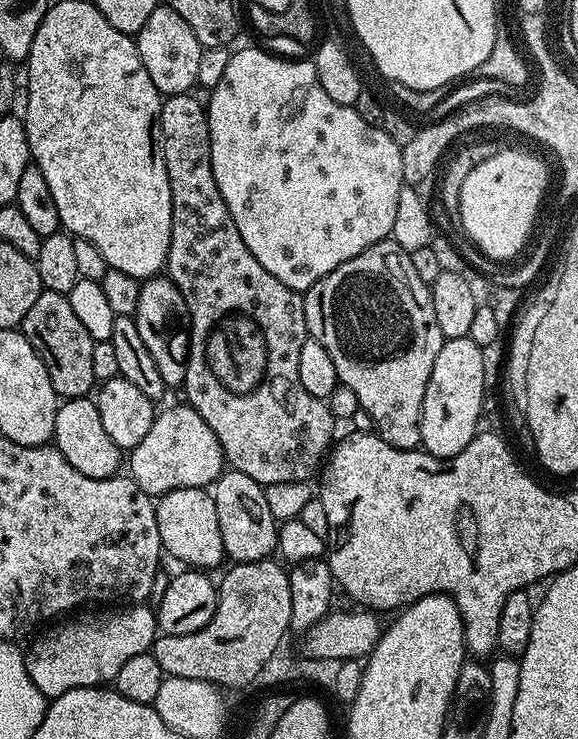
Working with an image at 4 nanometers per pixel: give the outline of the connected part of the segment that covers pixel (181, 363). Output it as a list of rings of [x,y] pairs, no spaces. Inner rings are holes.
[[[161,274],[149,278],[139,285],[140,293],[136,296],[136,312],[134,319],[138,326],[138,334],[142,334],[142,342],[146,342],[146,350],[150,350],[150,358],[158,366],[158,374],[162,374],[165,385],[183,381],[184,372],[188,368],[188,346],[190,343],[190,317],[188,303],[180,287],[167,275]]]

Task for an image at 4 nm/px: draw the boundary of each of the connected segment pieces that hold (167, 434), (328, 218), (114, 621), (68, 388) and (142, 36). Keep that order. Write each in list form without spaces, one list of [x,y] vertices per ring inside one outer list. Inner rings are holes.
[[[187,403],[177,408],[161,411],[152,421],[150,430],[138,446],[131,449],[132,469],[130,475],[143,492],[159,498],[165,492],[179,488],[203,488],[215,485],[216,479],[225,471],[224,451],[210,426]]]
[[[244,48],[241,52],[233,51],[228,57],[228,65],[222,78],[211,89],[209,100],[206,100],[208,114],[208,133],[212,143],[212,169],[214,178],[218,182],[218,190],[230,210],[233,222],[238,226],[238,234],[242,234],[242,242],[258,258],[274,278],[278,278],[287,286],[298,293],[305,293],[309,288],[320,281],[326,274],[330,274],[342,262],[362,254],[370,246],[380,240],[387,240],[393,235],[398,224],[398,202],[400,193],[405,187],[403,178],[403,154],[401,147],[396,145],[394,138],[386,134],[378,126],[372,126],[355,107],[334,102],[330,94],[322,88],[318,78],[318,70],[311,59],[308,60],[283,60],[280,56],[271,56],[260,48]]]
[[[128,606],[125,612],[96,610],[93,616],[62,625],[53,636],[33,639],[32,649],[26,652],[26,663],[34,686],[42,690],[44,697],[55,698],[70,690],[99,688],[115,681],[118,670],[130,658],[149,651],[158,637],[156,612],[144,607],[148,606]]]
[[[41,291],[38,302],[34,302],[34,306],[30,306],[30,314],[26,314],[22,331],[48,367],[50,382],[57,397],[84,398],[97,387],[98,381],[94,374],[96,341],[88,333],[86,326],[78,322],[78,314],[74,314],[74,306],[70,306],[65,293]]]
[[[161,6],[146,18],[146,26],[135,33],[136,49],[154,82],[156,89],[165,97],[191,93],[197,87],[198,66],[205,49],[200,47],[194,30],[174,9]]]

